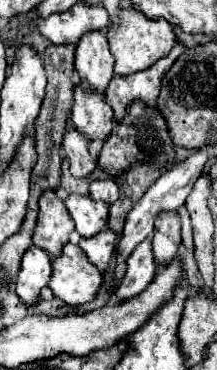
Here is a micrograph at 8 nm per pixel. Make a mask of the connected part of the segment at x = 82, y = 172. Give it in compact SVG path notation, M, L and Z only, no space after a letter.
M74 126L68 128L68 132L64 136L64 142L62 142L62 148L64 148L64 152L70 160L72 176L86 178L96 170L98 162L88 150L88 138L84 138L80 132L76 132Z

